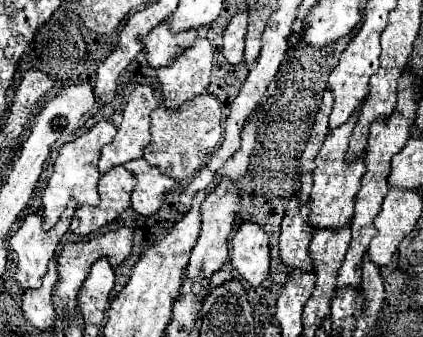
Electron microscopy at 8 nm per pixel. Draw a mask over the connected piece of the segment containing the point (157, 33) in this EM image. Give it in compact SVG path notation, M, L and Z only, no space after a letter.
M169 20L165 22L159 22L157 28L153 28L147 36L147 62L153 66L153 68L159 68L159 66L167 66L171 64L173 56L177 54L177 50L185 50L193 44L193 40L199 36L199 30L183 30L181 34L173 34L169 30Z

